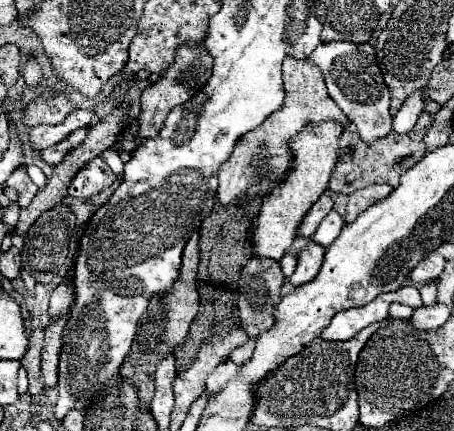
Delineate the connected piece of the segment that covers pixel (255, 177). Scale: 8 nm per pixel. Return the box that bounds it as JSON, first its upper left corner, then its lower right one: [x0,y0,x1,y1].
[219,58,349,206]

